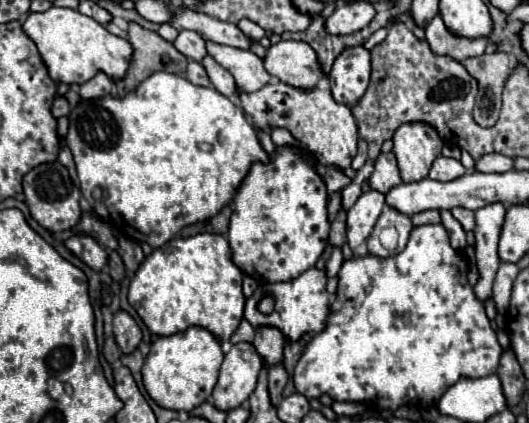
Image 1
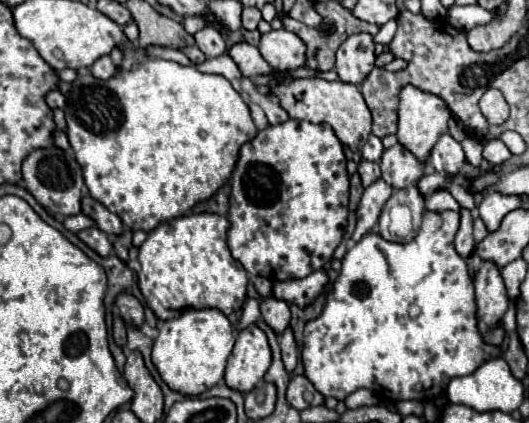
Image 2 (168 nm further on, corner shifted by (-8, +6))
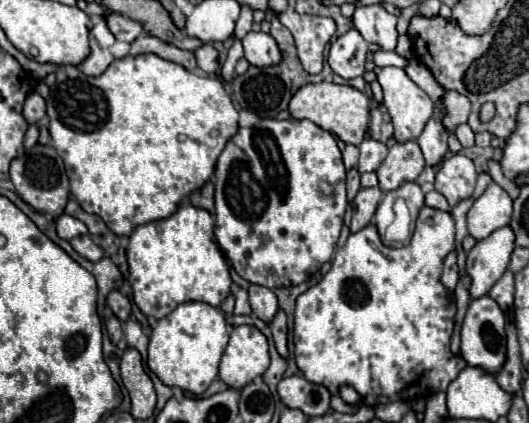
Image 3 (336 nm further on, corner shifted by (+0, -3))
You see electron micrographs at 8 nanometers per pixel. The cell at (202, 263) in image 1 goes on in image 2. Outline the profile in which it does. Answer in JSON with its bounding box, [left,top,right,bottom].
[138,213,248,321]

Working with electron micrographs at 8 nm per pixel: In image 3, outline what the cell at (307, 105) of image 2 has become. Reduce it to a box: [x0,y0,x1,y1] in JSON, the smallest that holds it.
[290,82,370,146]

